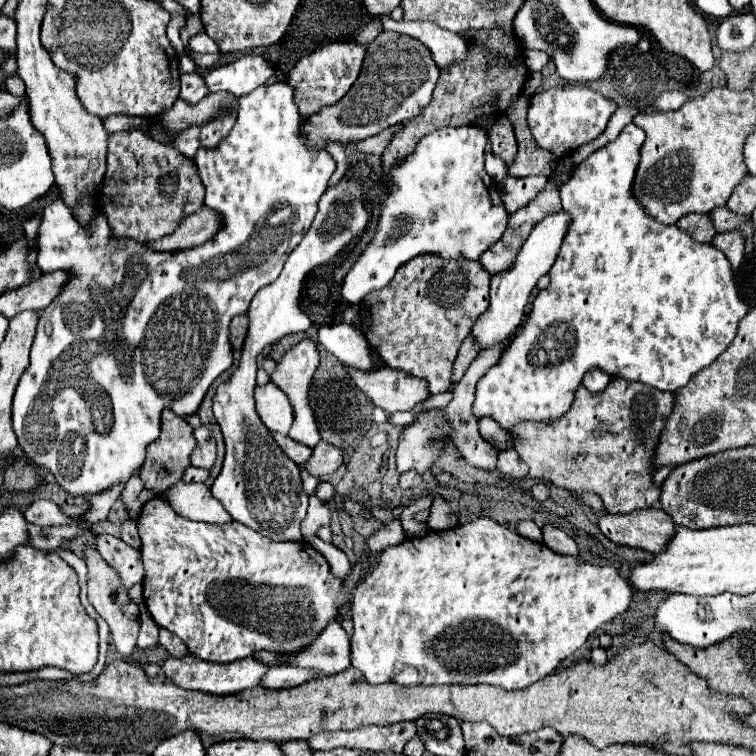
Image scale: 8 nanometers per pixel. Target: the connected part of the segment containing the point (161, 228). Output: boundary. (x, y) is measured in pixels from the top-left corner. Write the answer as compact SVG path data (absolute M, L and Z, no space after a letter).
M127 130L115 132L109 136L109 152L107 152L107 172L101 188L101 210L107 216L113 234L119 238L133 238L141 244L159 240L171 232L193 212L203 206L205 186L201 184L197 166L191 158L183 156L179 150L153 140L147 132Z

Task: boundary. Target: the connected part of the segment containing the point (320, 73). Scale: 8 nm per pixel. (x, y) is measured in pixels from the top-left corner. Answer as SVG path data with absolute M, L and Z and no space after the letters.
M331 42L321 46L309 56L303 56L295 68L289 72L289 84L295 88L295 102L303 118L317 114L323 106L331 106L339 102L347 90L353 86L361 72L361 64L365 58L365 46L357 42Z

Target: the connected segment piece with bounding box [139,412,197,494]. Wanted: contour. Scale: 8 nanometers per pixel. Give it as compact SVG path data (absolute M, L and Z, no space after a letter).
M163 412L161 416L161 436L147 448L147 460L139 472L141 480L145 482L145 488L155 490L157 494L163 494L171 484L177 484L185 470L191 466L191 454L197 446L197 440L193 438L193 428L173 412Z

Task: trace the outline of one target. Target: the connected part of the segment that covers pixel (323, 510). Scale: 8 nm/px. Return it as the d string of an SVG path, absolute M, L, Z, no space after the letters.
M310 496L307 516L305 516L303 524L301 524L303 538L315 534L321 526L329 526L331 516L333 516L333 510L331 510L329 502L323 502L323 500L320 500L316 496Z

